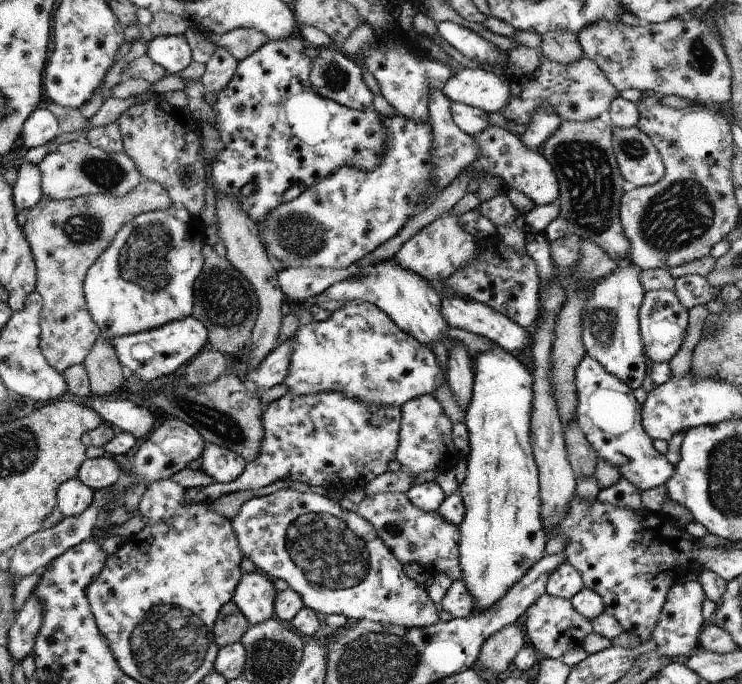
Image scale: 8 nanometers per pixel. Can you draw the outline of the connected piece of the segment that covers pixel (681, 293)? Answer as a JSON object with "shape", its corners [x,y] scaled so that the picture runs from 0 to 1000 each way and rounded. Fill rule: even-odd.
{"shape":[[[938,401],[912,406],[907,424],[908,430],[914,433],[914,439],[919,442],[919,447],[925,447],[927,455],[933,447],[943,447],[943,444],[951,444],[957,439],[973,436],[970,421],[957,418],[954,406]]]}

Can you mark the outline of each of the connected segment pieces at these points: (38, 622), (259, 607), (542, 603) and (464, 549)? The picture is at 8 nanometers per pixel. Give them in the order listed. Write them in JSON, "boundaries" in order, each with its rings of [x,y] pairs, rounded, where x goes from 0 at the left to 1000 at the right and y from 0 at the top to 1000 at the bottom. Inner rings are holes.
{"boundaries":[[[[42,868],[35,883],[30,886],[30,892],[23,898],[18,918],[12,921],[9,946],[18,971],[30,968],[36,958],[44,953],[54,915],[57,915],[57,886],[46,874],[46,868]]],[[[345,833],[325,845],[314,876],[340,914],[371,901],[372,874],[368,848]]],[[[733,865],[712,892],[709,892],[709,936],[712,942],[728,950],[739,962],[755,963],[759,956],[776,944],[783,944],[787,933],[799,924],[798,908],[784,901],[768,876],[741,871]]],[[[674,504],[671,509],[660,509],[655,515],[646,515],[643,518],[636,516],[639,522],[639,561],[637,573],[633,591],[627,599],[628,608],[625,608],[625,617],[631,629],[633,662],[629,670],[629,693],[619,711],[619,724],[623,728],[628,749],[625,751],[625,760],[619,769],[620,789],[619,789],[619,823],[621,833],[621,849],[628,863],[633,864],[633,871],[639,874],[639,889],[644,898],[650,898],[652,892],[660,892],[660,886],[666,886],[674,874],[682,871],[682,865],[695,854],[701,851],[704,844],[722,825],[728,822],[735,811],[735,794],[740,791],[739,784],[735,781],[735,775],[729,765],[728,751],[728,721],[726,721],[726,690],[721,677],[718,665],[718,655],[716,651],[716,602],[718,588],[718,570],[717,561],[720,561],[720,553],[717,553],[716,541],[709,538],[695,520],[685,516]]]]}

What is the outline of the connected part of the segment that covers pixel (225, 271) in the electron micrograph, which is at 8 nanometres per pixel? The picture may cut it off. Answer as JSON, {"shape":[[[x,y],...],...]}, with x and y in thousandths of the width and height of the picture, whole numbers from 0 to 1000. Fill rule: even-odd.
{"shape":[[[280,355],[275,370],[276,386],[264,409],[264,444],[257,462],[280,478],[283,509],[302,518],[318,515],[338,497],[337,488],[341,488],[340,480],[349,458],[349,439],[336,408],[319,390],[313,392],[314,385],[307,377],[296,376]]]}

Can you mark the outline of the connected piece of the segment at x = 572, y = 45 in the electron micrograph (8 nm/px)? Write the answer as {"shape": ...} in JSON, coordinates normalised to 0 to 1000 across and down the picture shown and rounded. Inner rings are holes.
{"shape":[[[749,44],[749,47],[736,47],[730,50],[730,64],[728,72],[735,85],[768,94],[787,82],[783,64],[778,51],[763,44]]]}

